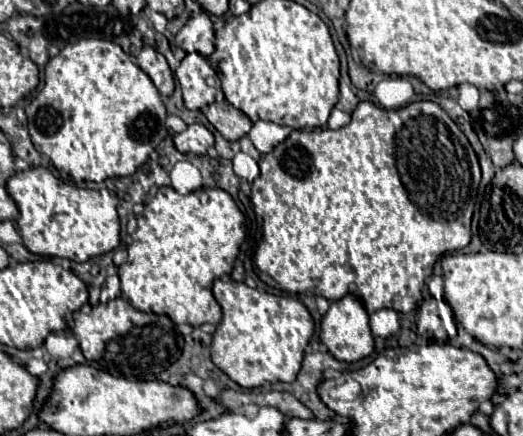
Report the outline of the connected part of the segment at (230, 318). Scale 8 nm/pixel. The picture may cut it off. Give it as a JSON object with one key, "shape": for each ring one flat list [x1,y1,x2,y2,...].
{"shape":[[217,279,213,283,213,295,223,309,223,319,217,325,217,331,215,331,213,343,211,343,213,363,227,377,231,377,235,383,239,383,243,389,255,389,255,387,261,387,263,383,295,381,295,377,301,369,303,351,313,335,313,319,311,319,307,307,289,295,271,295,267,291,247,287,244,282,233,280]]}

